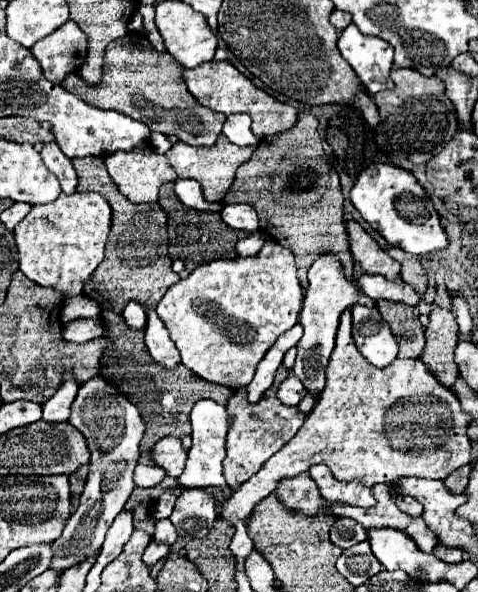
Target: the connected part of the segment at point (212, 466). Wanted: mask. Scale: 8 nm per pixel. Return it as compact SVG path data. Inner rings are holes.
M199 400L195 402L191 410L191 436L193 436L193 446L189 450L187 466L185 472L179 476L177 484L179 486L199 486L199 488L209 488L209 486L221 486L223 492L227 492L227 484L223 478L221 462L225 458L225 436L229 430L229 418L225 414L225 406L213 402L213 400Z

